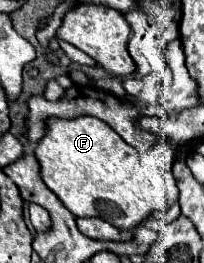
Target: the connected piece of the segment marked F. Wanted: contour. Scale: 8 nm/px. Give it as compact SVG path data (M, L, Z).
M91 117L47 119L47 121L45 121L45 135L43 135L43 139L37 143L37 147L35 147L33 153L35 153L37 161L39 161L39 173L41 173L43 183L45 183L45 185L59 197L59 201L61 201L61 203L63 203L75 217L99 217L99 219L103 219L103 221L115 225L117 229L131 229L131 227L143 223L143 219L145 219L147 215L150 215L155 209L163 207L167 210L179 198L179 190L172 174L173 165L171 165L171 169L165 169L165 167L155 165L155 161L143 161L142 159L139 159L137 151L135 151L131 145L127 145L127 143L125 143L125 141L123 141L123 139L121 139L121 137L107 125L107 123L103 123L101 119L91 119Z

